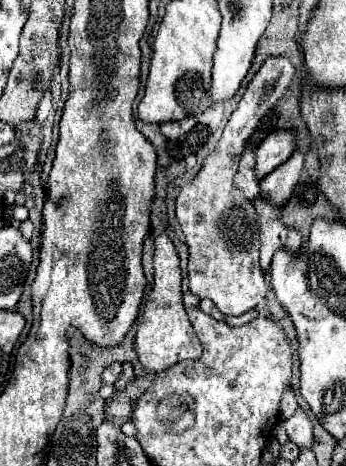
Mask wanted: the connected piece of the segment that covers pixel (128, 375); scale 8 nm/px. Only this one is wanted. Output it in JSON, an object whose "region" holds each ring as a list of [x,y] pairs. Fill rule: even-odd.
{"region":[[[124,362],[124,364],[122,364],[122,374],[120,374],[118,382],[114,384],[114,388],[116,388],[116,390],[124,390],[124,388],[126,388],[126,384],[128,384],[132,378],[134,378],[134,370],[132,370],[132,364]]]}

